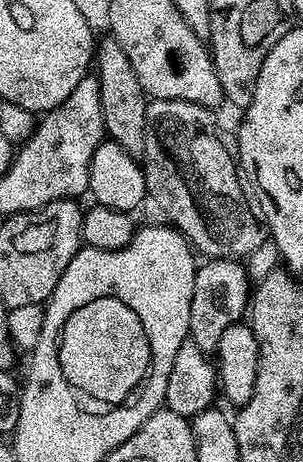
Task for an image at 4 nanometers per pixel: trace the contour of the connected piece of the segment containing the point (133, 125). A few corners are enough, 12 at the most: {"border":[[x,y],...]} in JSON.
{"border":[[112,38],[95,48],[105,135],[141,158],[147,97]]}

